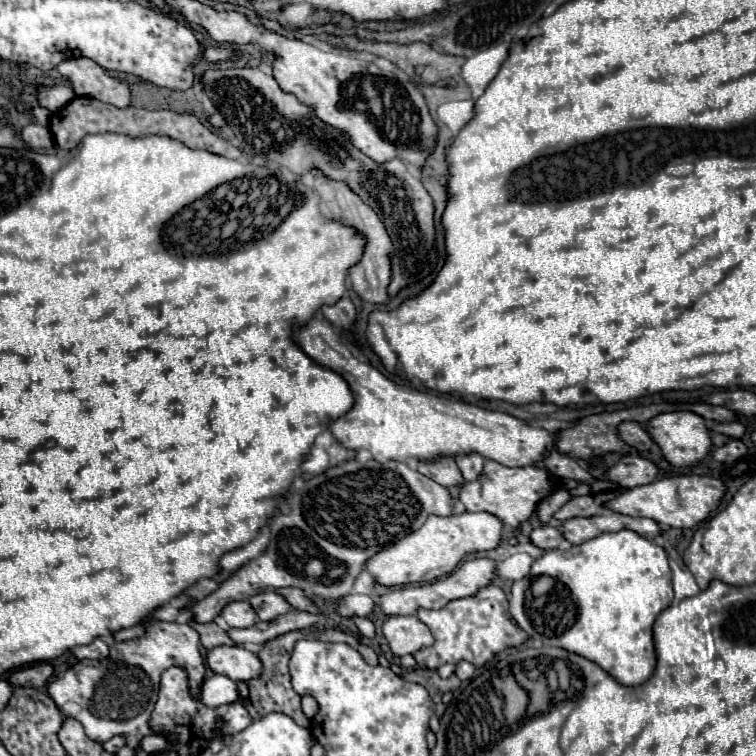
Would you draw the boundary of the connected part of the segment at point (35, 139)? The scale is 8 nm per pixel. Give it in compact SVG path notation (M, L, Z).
M30 124L22 130L22 140L34 148L34 150L52 150L54 148L54 140L52 134L46 126L40 124Z

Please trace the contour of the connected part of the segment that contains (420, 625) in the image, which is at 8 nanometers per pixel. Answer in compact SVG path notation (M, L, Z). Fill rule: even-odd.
M390 616L382 630L396 656L416 654L434 642L428 626L418 616Z

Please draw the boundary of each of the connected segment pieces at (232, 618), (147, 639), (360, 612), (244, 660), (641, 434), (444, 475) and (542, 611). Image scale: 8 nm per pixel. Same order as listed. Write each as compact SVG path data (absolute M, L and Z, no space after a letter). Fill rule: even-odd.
M246 600L230 602L228 606L222 608L220 616L226 620L226 624L230 628L250 628L258 620L256 612L252 610L252 606Z
M146 622L146 624L148 624L146 636L130 640L130 642L112 642L110 658L106 658L106 662L90 662L90 660L76 662L72 668L68 668L64 672L62 678L56 678L48 686L48 694L52 696L52 700L56 702L56 706L60 710L64 710L68 704L80 706L82 712L64 712L64 714L76 718L84 726L86 736L96 742L108 742L110 738L122 734L122 736L126 736L126 746L136 748L138 742L150 734L148 720L150 720L152 708L158 700L160 674L170 666L182 666L182 668L186 668L188 674L206 674L206 666L204 666L204 660L200 654L200 638L198 638L196 630L192 630L188 624L182 624L182 626L176 626L170 622Z
M348 594L344 596L338 606L336 614L342 618L354 618L354 616L368 616L374 610L374 598L366 594Z
M218 646L208 650L206 666L214 674L224 674L234 682L252 680L262 672L262 662L258 660L258 656L244 650L242 646Z
M632 420L630 422L620 422L618 434L626 444L634 446L638 452L648 452L650 446L652 446L650 434L638 422L632 422Z
M440 456L436 460L420 460L418 472L422 472L424 476L432 478L434 482L438 482L446 488L454 488L454 486L464 484L464 478L462 478L452 456Z
M620 530L612 534L600 534L584 544L572 546L566 552L550 550L542 558L532 564L532 572L528 578L522 578L512 584L512 598L510 598L510 614L522 626L522 630L530 636L540 640L546 646L558 646L568 652L580 654L592 662L596 662L602 670L614 676L624 686L638 686L644 684L654 668L656 668L656 650L652 638L652 624L656 616L670 606L674 598L672 592L672 576L666 552L650 542L648 538L632 532ZM550 576L554 578L556 594L532 594L534 578Z

